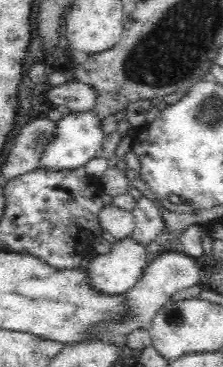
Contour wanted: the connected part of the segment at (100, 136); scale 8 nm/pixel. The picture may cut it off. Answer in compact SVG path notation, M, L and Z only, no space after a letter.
M69 113L56 122L56 130L48 144L44 146L42 154L39 154L38 169L42 171L72 171L85 167L89 160L96 157L104 143L104 132L102 124L96 121L94 113Z

